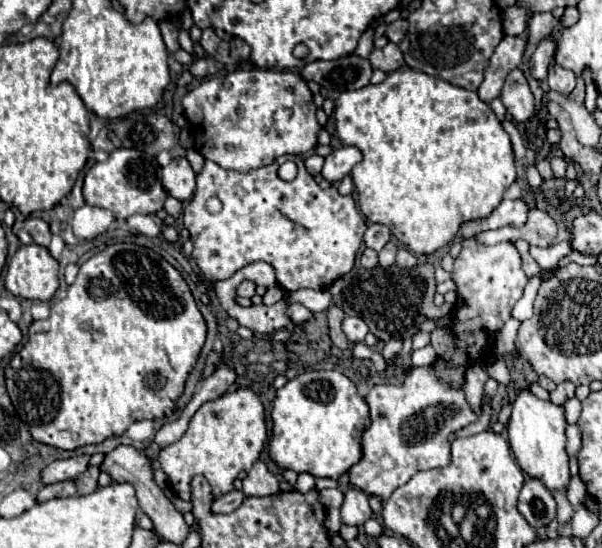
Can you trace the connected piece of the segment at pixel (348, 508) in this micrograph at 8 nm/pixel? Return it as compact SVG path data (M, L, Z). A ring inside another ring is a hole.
M355 487L347 489L343 505L341 505L341 521L345 525L361 527L367 519L371 519L371 515L373 511L369 507L369 495Z

